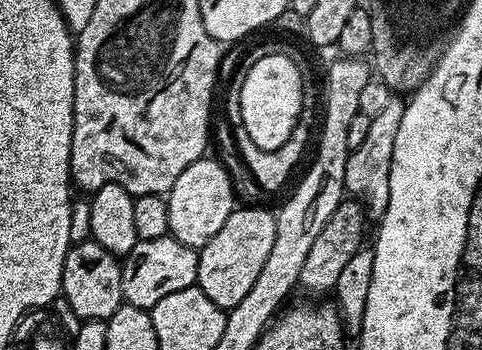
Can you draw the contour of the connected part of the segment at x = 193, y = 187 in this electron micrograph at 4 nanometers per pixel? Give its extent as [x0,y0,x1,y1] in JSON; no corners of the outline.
[166,159,236,250]

